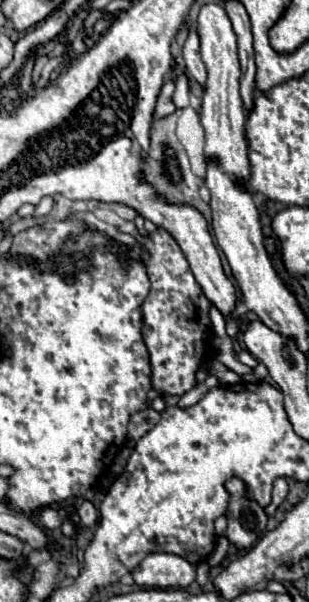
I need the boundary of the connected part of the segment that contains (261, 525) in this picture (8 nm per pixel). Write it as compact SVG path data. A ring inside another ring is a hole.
M229 478L225 488L231 496L225 514L229 522L225 536L237 548L251 548L263 536L269 516L265 514L263 506L249 498L247 486L241 482L241 478Z

